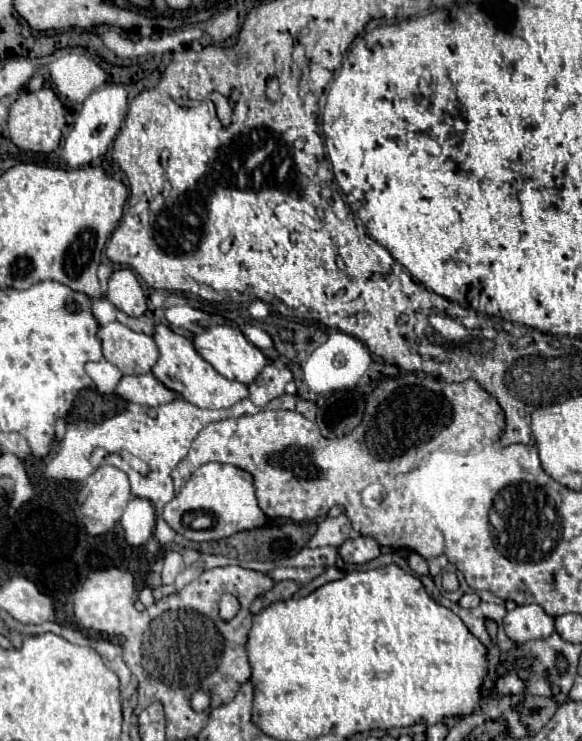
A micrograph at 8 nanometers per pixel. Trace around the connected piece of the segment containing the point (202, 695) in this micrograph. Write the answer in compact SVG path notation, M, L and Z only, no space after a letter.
M197 690L193 696L191 696L191 708L195 712L203 712L209 708L209 702L211 702L211 694L205 692L205 690Z

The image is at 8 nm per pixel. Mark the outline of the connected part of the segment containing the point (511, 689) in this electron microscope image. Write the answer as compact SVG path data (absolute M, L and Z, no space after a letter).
M509 666L509 672L507 672L503 678L497 680L495 690L497 690L499 694L521 694L521 692L525 690L525 684L523 684L523 680L515 674L515 670Z

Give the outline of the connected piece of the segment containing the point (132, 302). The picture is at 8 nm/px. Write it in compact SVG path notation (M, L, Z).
M117 270L109 278L109 288L105 294L121 312L133 318L141 318L147 312L147 298L137 282L137 276L129 270Z

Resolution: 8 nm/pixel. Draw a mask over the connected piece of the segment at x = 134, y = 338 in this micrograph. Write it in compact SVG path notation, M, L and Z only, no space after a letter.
M111 322L99 328L103 342L103 356L107 362L117 366L123 374L149 374L159 358L153 338L137 334L121 322Z

